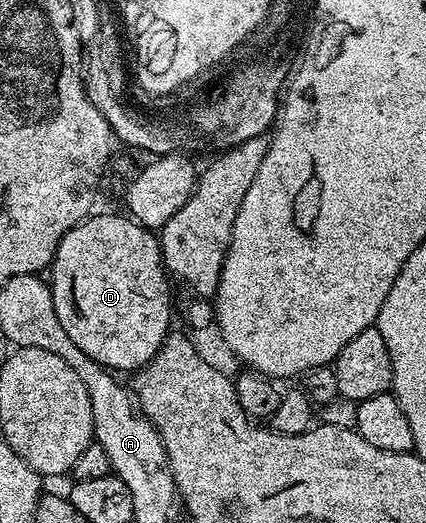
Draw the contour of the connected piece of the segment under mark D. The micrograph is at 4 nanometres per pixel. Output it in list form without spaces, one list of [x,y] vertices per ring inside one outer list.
[[[91,214],[60,238],[60,246],[48,272],[52,302],[56,302],[56,318],[68,333],[68,338],[96,362],[115,373],[127,374],[143,368],[160,350],[170,324],[170,284],[162,262],[159,237],[149,228],[131,218]]]

